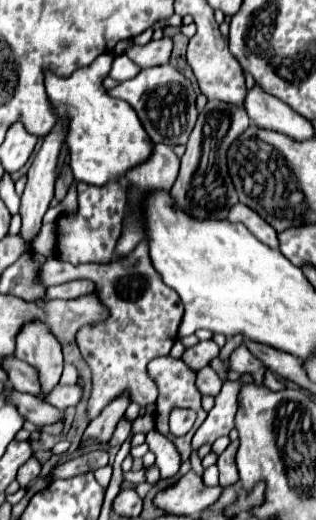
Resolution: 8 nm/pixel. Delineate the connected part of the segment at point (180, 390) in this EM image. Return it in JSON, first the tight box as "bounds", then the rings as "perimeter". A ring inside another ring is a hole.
{"bounds":[149,355,207,461],"perimeter":[[[165,355],[165,357],[157,357],[155,361],[149,363],[149,375],[155,379],[157,387],[159,387],[159,399],[157,399],[157,409],[155,409],[155,429],[165,435],[179,451],[181,455],[181,461],[187,461],[189,459],[189,453],[191,453],[191,437],[193,433],[199,429],[199,425],[203,423],[203,419],[207,417],[207,413],[201,409],[201,393],[197,391],[195,387],[195,373],[181,361],[181,359],[173,359],[171,355]],[[175,407],[187,407],[187,409],[195,409],[197,411],[197,421],[195,425],[191,427],[191,431],[183,437],[175,437],[169,433],[169,413],[175,409]]]}

